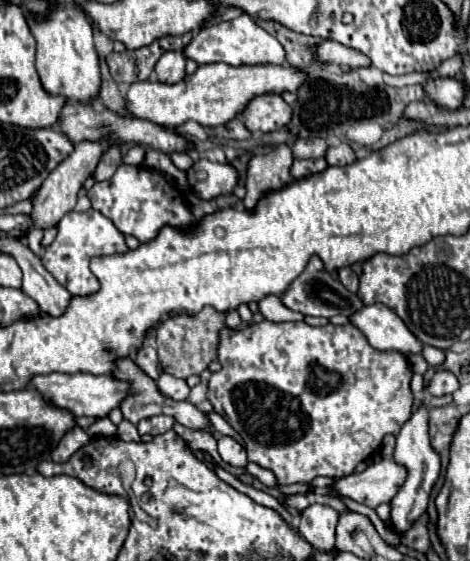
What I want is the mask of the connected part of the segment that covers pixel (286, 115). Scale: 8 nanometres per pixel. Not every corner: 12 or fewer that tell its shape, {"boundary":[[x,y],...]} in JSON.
{"boundary":[[277,93],[251,99],[241,113],[249,131],[277,131],[291,107]]}

